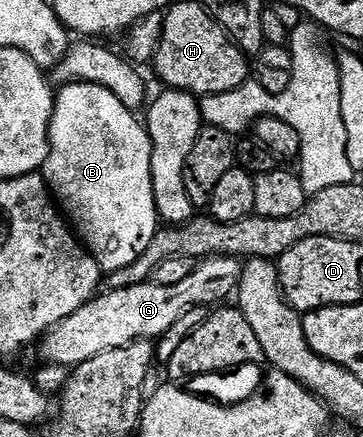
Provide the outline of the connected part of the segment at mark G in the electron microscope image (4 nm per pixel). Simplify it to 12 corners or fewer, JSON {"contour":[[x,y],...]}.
{"contour":[[237,258],[201,260],[174,287],[101,292],[43,338],[75,367],[158,339],[187,309],[237,292]]}

